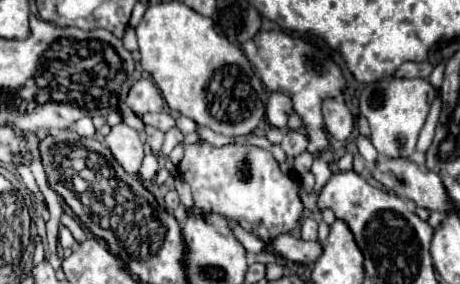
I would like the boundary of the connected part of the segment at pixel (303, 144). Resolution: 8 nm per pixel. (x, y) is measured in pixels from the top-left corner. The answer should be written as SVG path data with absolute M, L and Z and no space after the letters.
M289 131L281 141L281 149L287 153L289 159L295 159L307 149L307 135L303 131Z

